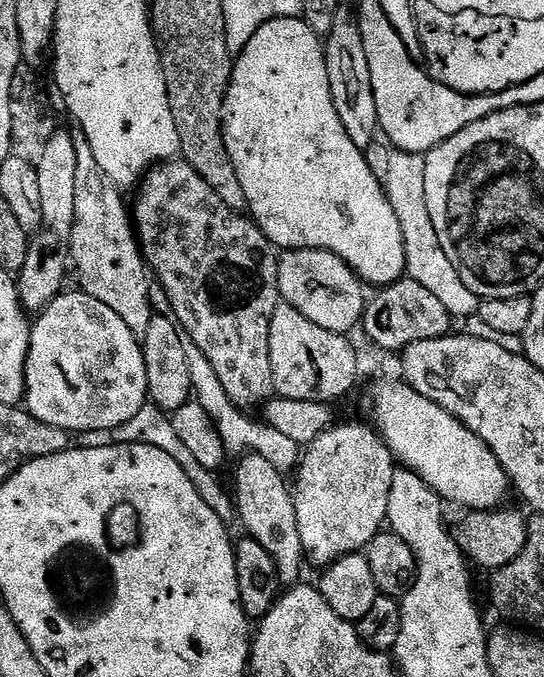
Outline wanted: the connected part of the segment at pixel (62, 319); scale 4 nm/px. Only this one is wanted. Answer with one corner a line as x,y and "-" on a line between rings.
65,290
48,303
48,307
35,317
30,334
30,350
26,358
26,386
23,403
38,422
58,426
69,434
76,432
111,433
112,429
128,422
134,414
149,403
146,382
146,362
141,341
98,298
90,298
82,290

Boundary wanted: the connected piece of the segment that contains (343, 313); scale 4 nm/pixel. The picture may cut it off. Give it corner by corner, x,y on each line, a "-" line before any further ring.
294,248
279,253
278,290
283,303
294,306
302,318
310,318
322,330
348,334
361,323
366,305
366,285
352,267
333,252
321,248

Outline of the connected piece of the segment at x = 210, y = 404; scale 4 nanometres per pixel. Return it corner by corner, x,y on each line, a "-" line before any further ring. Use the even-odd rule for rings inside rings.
178,327
178,338
182,338
182,350
186,353
186,363
190,366
190,382
194,400
206,410
213,420
214,426
221,435
222,442
225,444
227,455
232,458
239,458
248,455
249,452
262,454
266,462
270,462
281,472
288,474
299,465
302,455
302,446
298,442
293,442
291,438
285,438
279,430
274,430
269,424
261,422
259,419
251,420
251,415
245,414
222,390
222,382
218,382
218,374
214,374
214,366
206,362
206,354
194,346
190,334
185,328

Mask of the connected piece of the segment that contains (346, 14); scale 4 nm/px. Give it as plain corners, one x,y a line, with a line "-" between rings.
348,6
340,7
334,18
334,26
330,26
330,34
323,37
322,43
326,58
326,74
330,74
330,94
334,98
338,118
342,118
342,126
346,126
346,134
350,134
350,142
358,148
368,150
372,139
378,136
380,119
378,106
374,106
370,62
366,62
366,46
362,42
360,22
353,9
351,12

